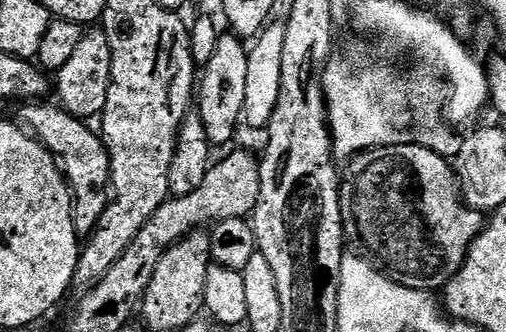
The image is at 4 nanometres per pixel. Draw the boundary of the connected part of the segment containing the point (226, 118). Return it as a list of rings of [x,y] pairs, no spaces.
[[[219,35],[216,54],[212,54],[212,62],[204,66],[200,76],[200,99],[197,109],[202,117],[202,125],[208,134],[211,145],[226,144],[238,132],[246,110],[246,95],[248,94],[248,62],[250,54],[245,44],[237,35]]]

